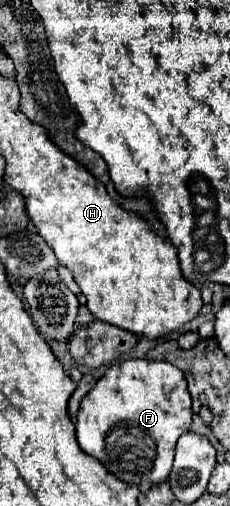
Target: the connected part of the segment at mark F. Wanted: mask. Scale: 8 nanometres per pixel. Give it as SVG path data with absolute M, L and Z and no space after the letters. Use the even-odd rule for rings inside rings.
M146 359L112 365L80 403L76 417L78 445L124 483L166 481L172 469L176 441L192 423L190 407L188 385L176 365Z

